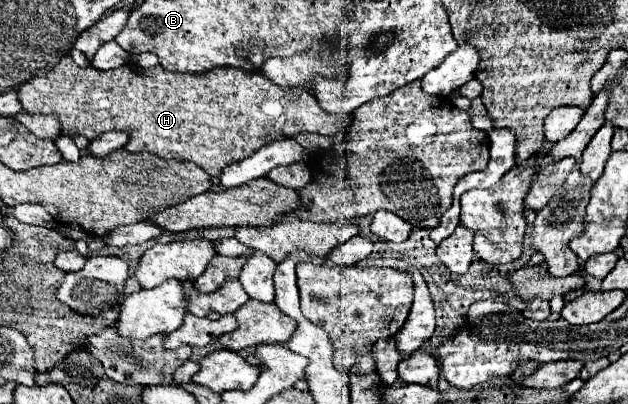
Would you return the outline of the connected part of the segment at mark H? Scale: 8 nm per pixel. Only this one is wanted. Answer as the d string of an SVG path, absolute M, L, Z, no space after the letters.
M64 55L58 65L44 77L34 77L32 81L16 87L22 111L40 113L40 115L56 115L60 121L62 135L84 135L86 139L94 139L106 131L124 131L128 133L128 143L124 149L128 153L154 153L162 159L182 159L192 161L202 167L210 177L220 177L220 171L226 163L248 157L252 151L260 147L294 137L298 133L318 133L318 135L338 135L346 133L352 115L332 115L326 113L314 95L306 89L296 87L280 87L274 85L260 71L244 71L236 67L218 67L206 73L174 73L166 71L160 65L142 69L134 65L122 65L118 69L100 71L96 67L80 69L74 65L70 55Z

